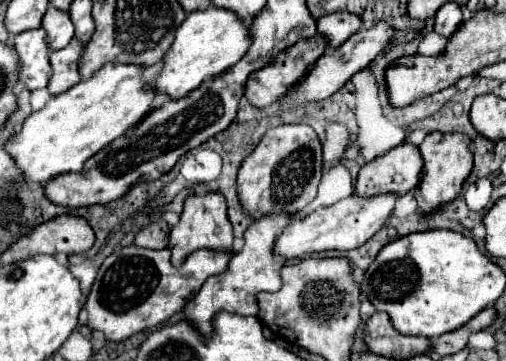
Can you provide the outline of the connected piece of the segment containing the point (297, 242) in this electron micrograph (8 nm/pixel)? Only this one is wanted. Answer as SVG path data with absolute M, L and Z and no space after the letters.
M357 194L339 200L337 204L329 206L329 208L317 208L315 212L311 212L305 218L297 218L295 222L291 222L287 226L287 230L283 230L273 246L275 256L285 258L287 262L308 256L333 257L333 251L347 251L351 248L357 248L361 244L365 244L389 218L389 214L393 212L397 196L393 194L383 194L377 198L361 198Z

